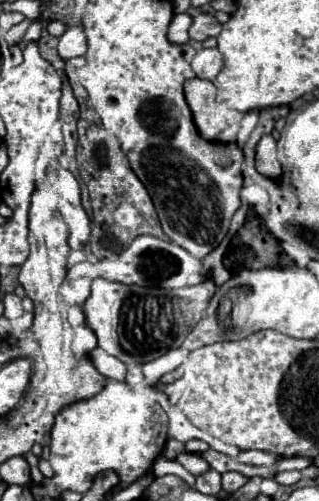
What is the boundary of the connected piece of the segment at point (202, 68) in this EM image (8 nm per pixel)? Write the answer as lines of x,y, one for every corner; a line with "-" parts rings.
201,49
201,51
197,51
197,55
191,61
191,67
193,67
195,75
203,77
203,79
209,79
209,81
217,79
223,65
225,65
223,55
217,49

